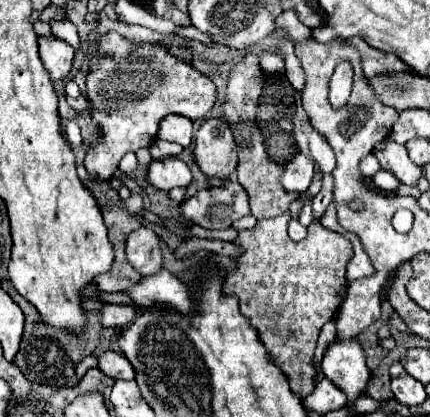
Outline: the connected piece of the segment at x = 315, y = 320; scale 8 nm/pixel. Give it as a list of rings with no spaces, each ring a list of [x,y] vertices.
[[[284,213],[276,219],[262,219],[252,229],[238,231],[238,237],[232,243],[242,249],[242,255],[236,259],[236,263],[238,263],[236,271],[226,275],[222,293],[238,297],[240,313],[258,331],[258,339],[264,343],[274,365],[288,377],[292,393],[296,393],[300,399],[304,399],[314,389],[316,369],[312,367],[312,357],[314,357],[318,335],[320,335],[322,327],[336,317],[336,311],[340,309],[346,289],[348,289],[346,263],[352,257],[352,245],[348,243],[346,237],[320,227],[318,221],[314,221],[308,227],[306,239],[292,241],[286,233],[288,221],[290,221],[290,215]]]

